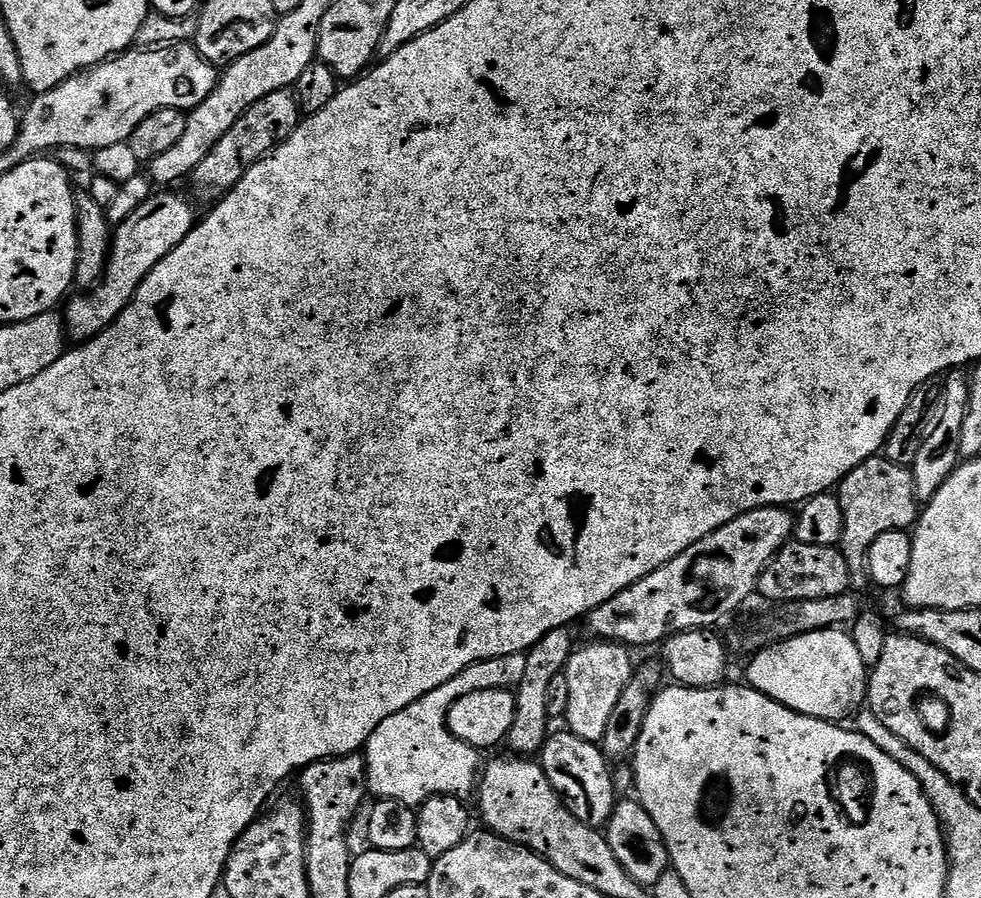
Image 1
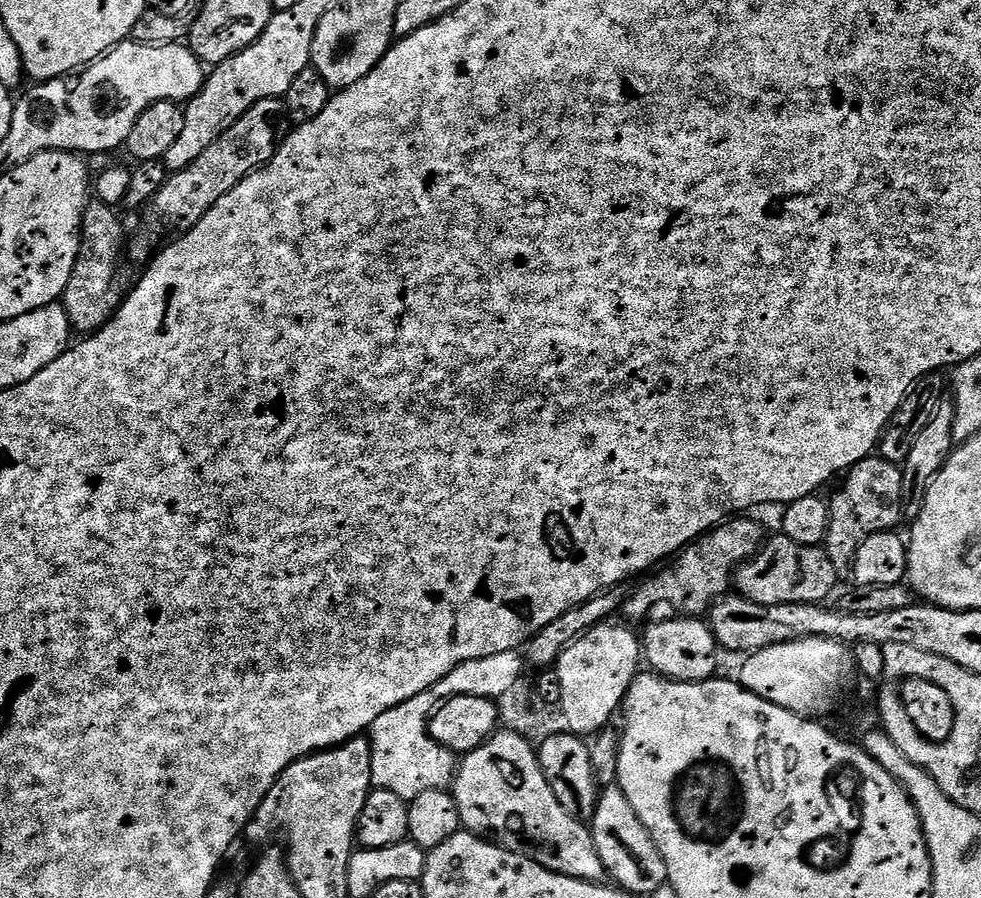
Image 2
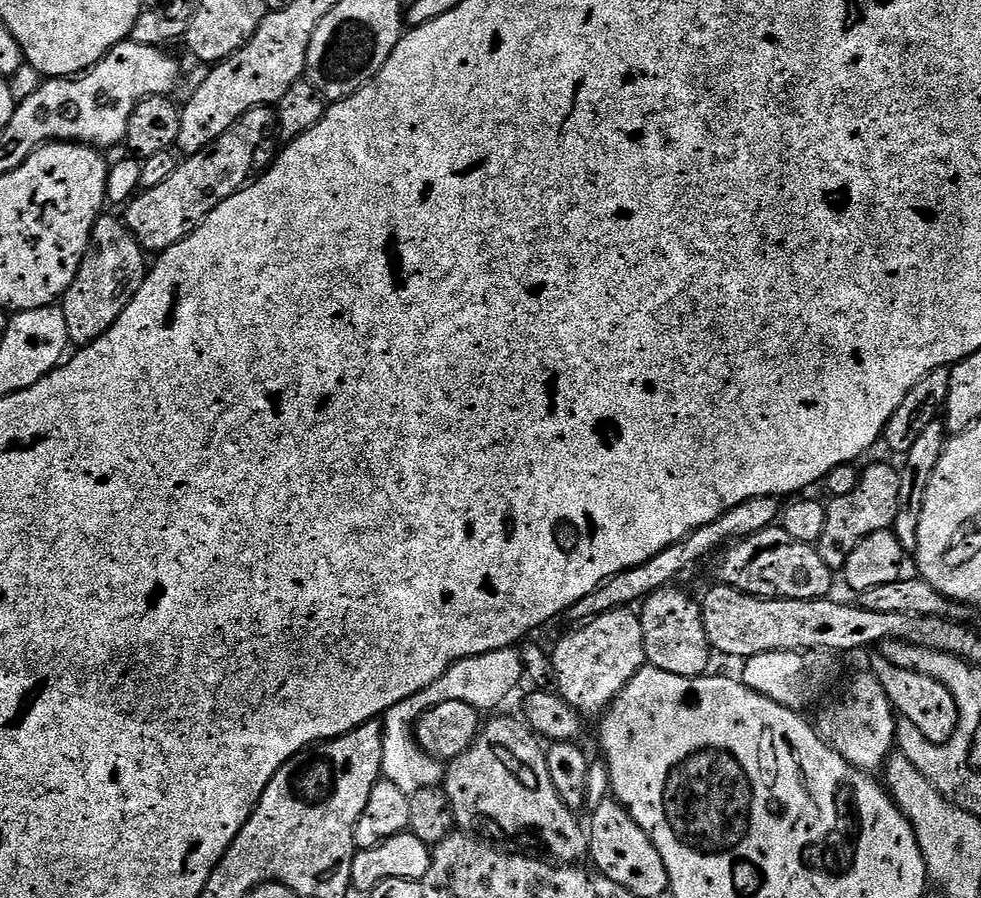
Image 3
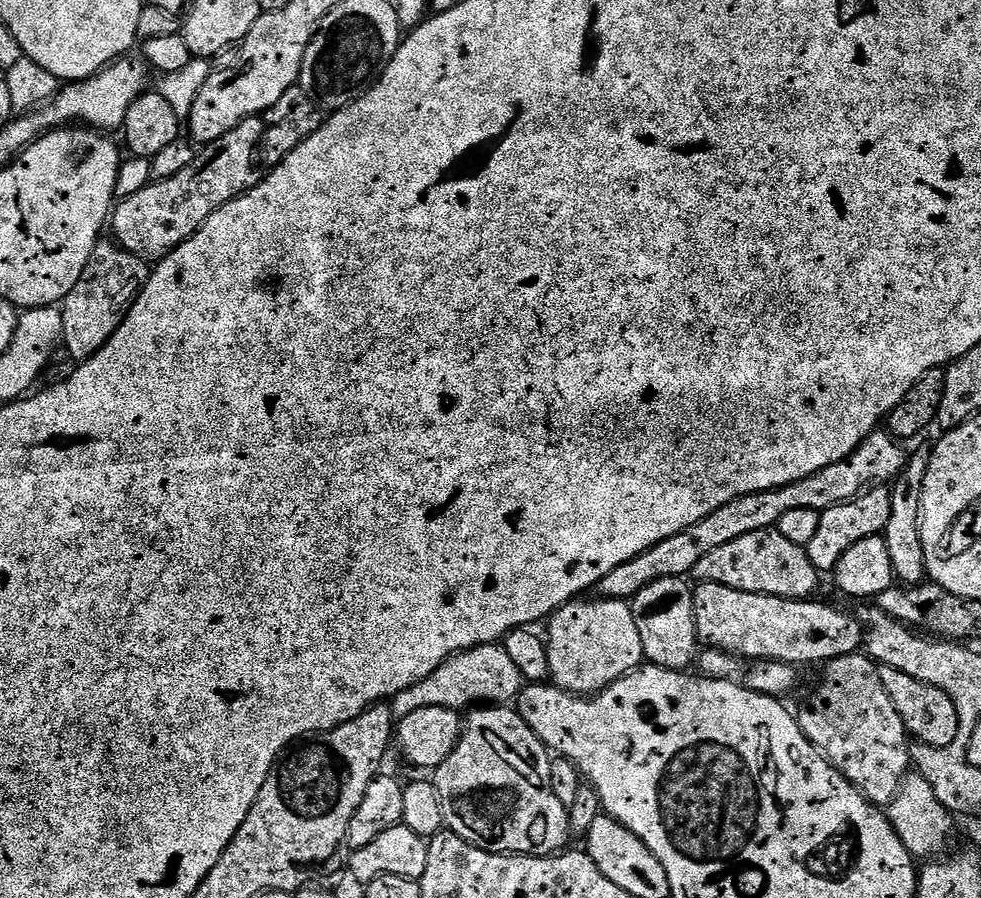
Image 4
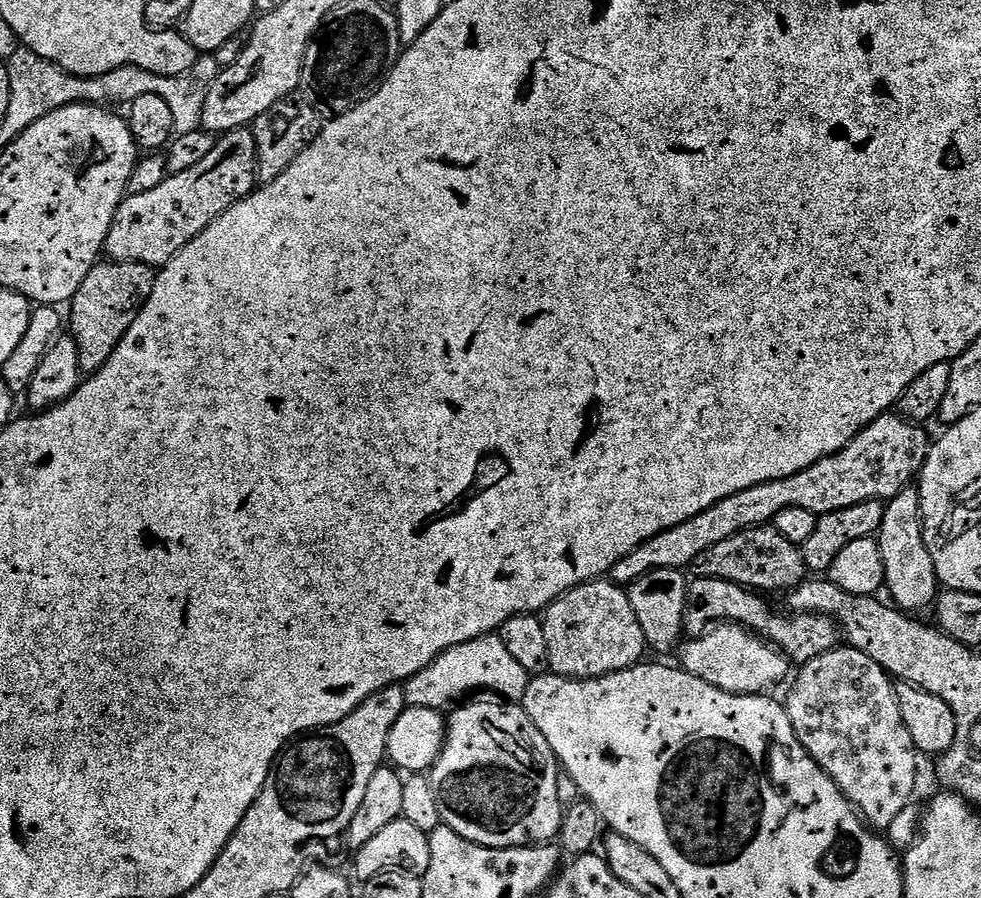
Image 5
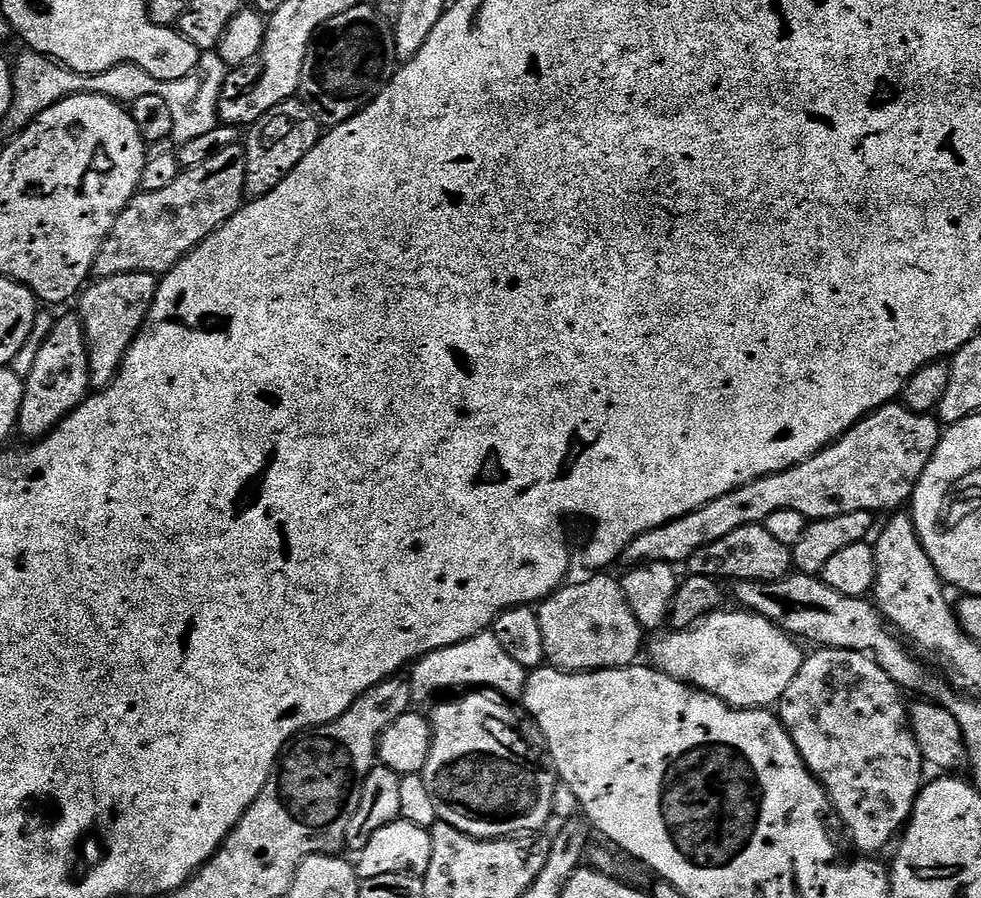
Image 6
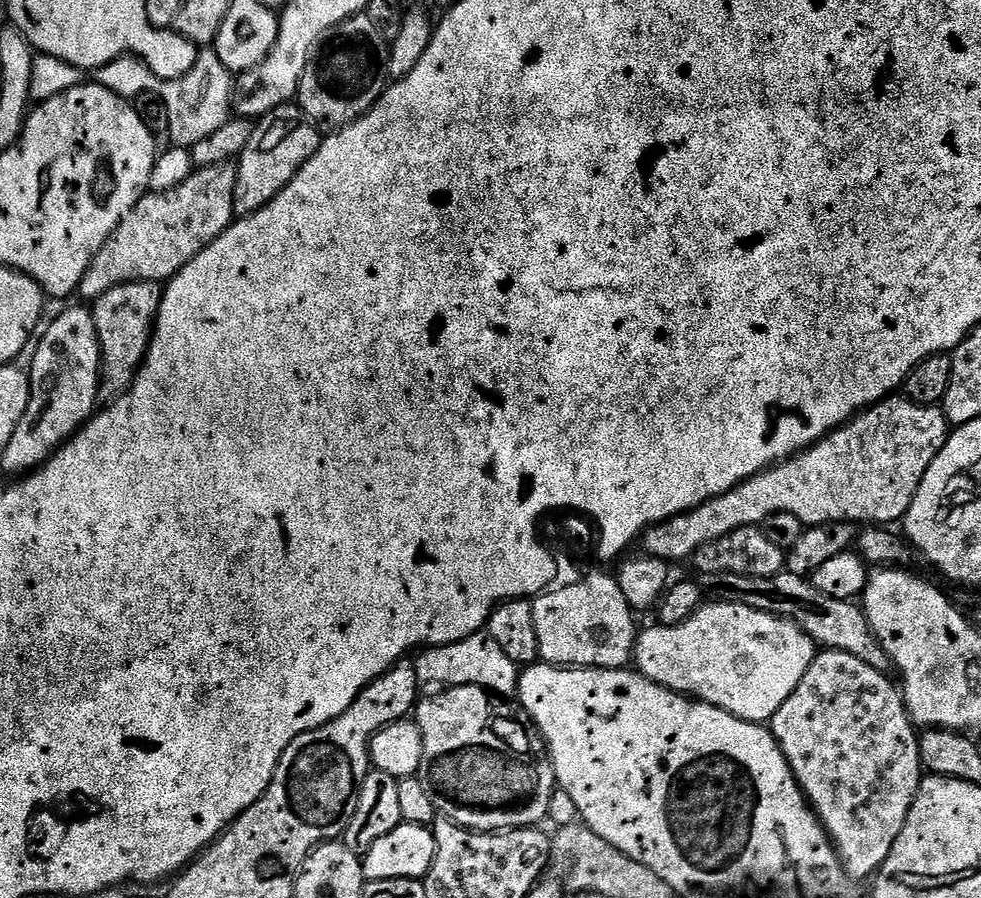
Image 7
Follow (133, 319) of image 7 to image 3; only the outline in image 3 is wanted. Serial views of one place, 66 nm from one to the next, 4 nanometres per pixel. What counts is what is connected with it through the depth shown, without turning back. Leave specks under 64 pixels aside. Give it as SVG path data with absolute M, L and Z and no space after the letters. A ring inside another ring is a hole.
M101 214L94 222L92 240L88 251L80 257L80 269L76 281L64 291L62 307L66 314L66 328L73 345L92 344L130 306L134 294L138 294L142 282L148 276L149 265L144 264L146 253L134 238L134 234L119 215Z

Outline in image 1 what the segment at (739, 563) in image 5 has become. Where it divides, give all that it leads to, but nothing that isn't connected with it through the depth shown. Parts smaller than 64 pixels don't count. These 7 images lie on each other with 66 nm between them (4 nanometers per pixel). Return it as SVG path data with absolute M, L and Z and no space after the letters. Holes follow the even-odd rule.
M789 542L784 545L774 559L762 570L758 585L759 595L768 600L813 600L814 598L834 598L838 594L849 591L850 581L846 558L839 547L806 546Z

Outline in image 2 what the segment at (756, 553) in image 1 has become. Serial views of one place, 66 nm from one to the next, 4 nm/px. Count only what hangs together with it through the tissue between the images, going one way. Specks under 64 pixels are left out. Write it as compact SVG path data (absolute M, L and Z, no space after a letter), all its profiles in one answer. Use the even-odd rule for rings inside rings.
M733 518L719 528L713 528L708 535L701 536L697 543L688 545L675 557L676 568L665 567L661 576L654 577L649 584L642 585L633 596L631 593L625 599L623 619L628 622L647 621L655 604L669 604L676 611L673 613L684 618L703 617L717 601L729 595L736 571L760 551L766 539L763 526L748 519L752 518Z

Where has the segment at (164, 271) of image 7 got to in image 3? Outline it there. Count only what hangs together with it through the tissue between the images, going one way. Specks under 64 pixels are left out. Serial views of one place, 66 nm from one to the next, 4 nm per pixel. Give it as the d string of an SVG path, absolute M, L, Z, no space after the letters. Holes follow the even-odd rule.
M275 107L255 108L242 114L242 118L234 122L234 126L230 126L230 130L226 130L209 151L199 152L177 163L174 174L170 174L162 186L154 186L154 190L143 190L133 196L123 209L124 223L145 253L165 252L170 246L185 240L219 204L226 202L226 198L247 188L253 177L263 173L278 155L276 144Z

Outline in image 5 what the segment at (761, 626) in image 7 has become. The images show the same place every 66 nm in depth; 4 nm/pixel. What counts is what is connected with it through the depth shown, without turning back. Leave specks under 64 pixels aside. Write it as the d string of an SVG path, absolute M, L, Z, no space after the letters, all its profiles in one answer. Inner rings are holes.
M722 624L713 627L698 636L689 639L683 645L684 653L681 654L679 663L684 671L694 674L698 678L702 678L702 682L710 682L710 686L714 686L718 690L726 690L734 693L735 696L754 696L757 694L767 693L768 688L772 688L790 669L790 661L782 652L777 652L767 640L760 639L759 636L751 633L746 628L740 627L738 624Z

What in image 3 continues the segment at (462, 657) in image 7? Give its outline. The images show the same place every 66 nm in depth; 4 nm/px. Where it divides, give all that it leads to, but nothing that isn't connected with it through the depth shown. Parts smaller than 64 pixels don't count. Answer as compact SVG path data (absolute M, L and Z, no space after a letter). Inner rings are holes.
M515 647L503 648L487 652L481 656L471 656L459 660L438 682L431 684L425 692L398 702L398 706L384 713L382 723L384 737L382 738L382 776L383 779L394 782L398 790L409 794L418 790L435 788L443 781L445 765L432 756L428 756L414 739L414 725L429 708L442 702L466 702L483 706L483 704L500 704L516 687L520 680L525 679L524 664L520 653Z

